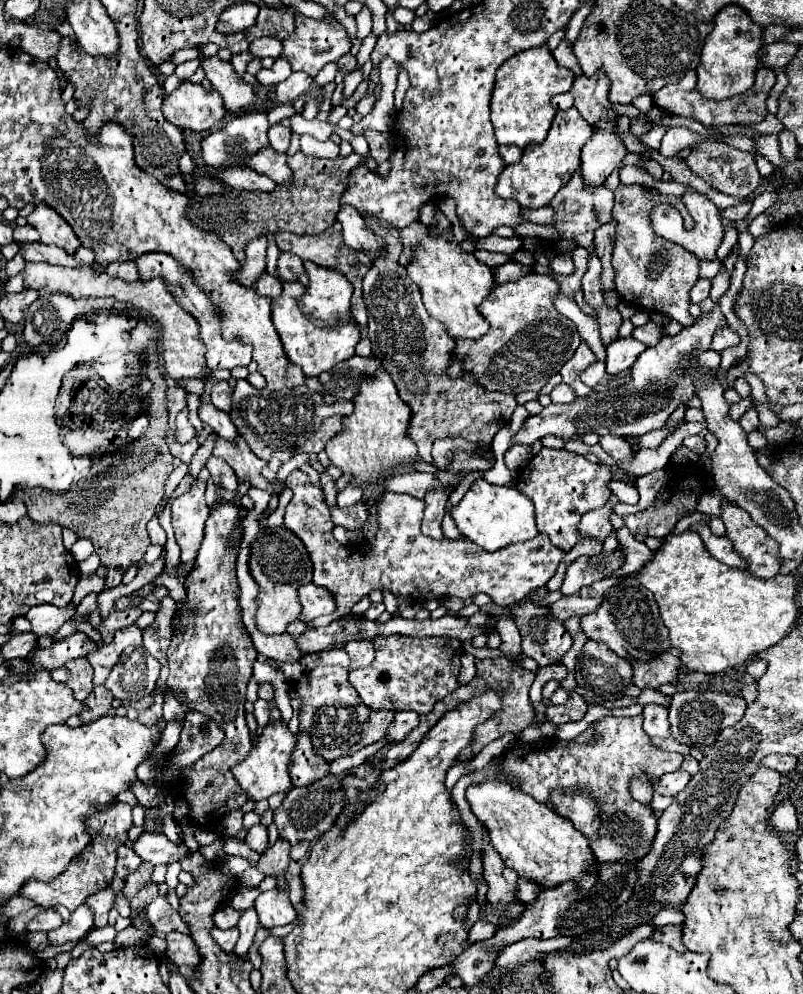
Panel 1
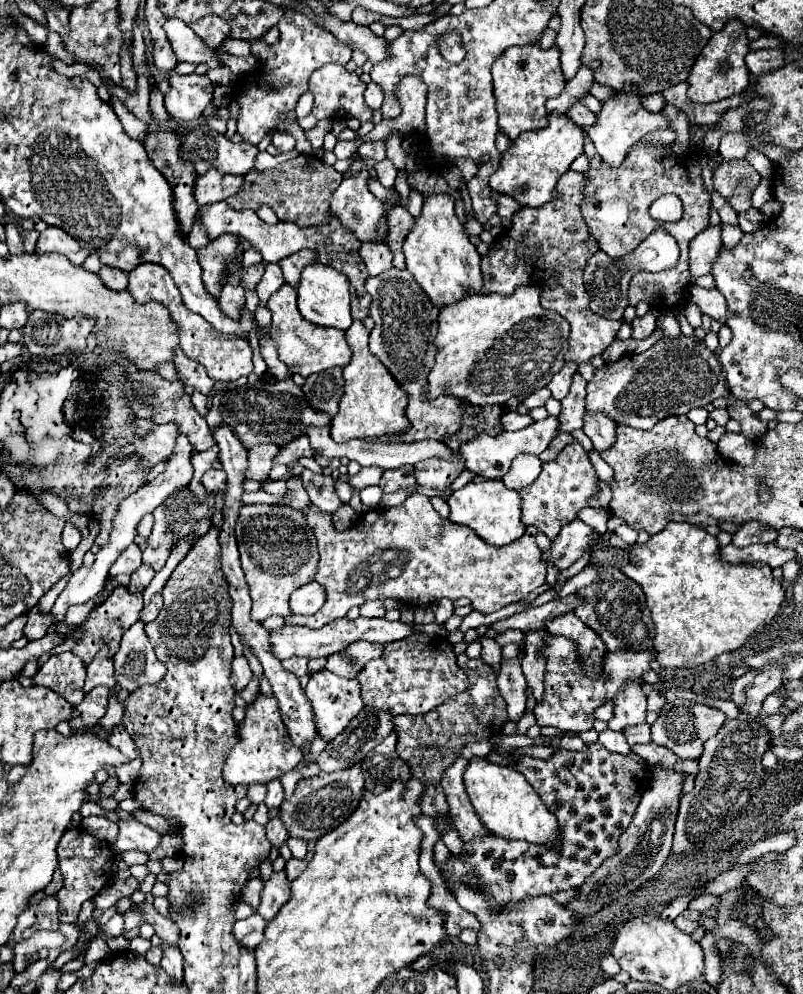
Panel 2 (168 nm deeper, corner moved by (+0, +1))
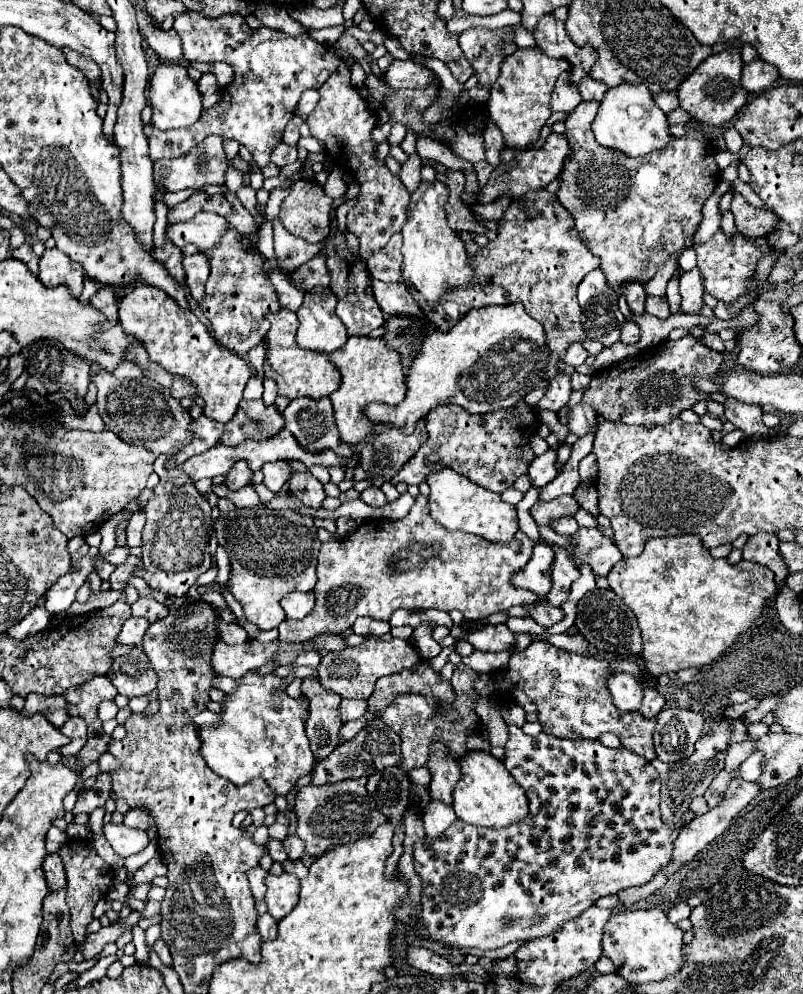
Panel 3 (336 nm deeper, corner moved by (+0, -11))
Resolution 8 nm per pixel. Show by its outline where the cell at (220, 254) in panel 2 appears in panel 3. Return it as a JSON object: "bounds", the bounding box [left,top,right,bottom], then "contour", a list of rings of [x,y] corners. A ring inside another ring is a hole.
{"bounds":[184,253,210,303],"contour":[[[196,253],[196,255],[184,255],[184,273],[186,273],[186,285],[190,287],[192,297],[200,303],[204,299],[204,283],[208,279],[210,263],[208,257]]]}

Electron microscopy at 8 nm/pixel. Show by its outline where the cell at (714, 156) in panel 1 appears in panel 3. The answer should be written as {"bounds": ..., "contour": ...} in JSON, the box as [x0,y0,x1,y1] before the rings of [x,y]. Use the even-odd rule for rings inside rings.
{"bounds":[730,193,778,239],"contour":[[[734,193],[730,209],[736,217],[736,229],[750,239],[766,237],[778,227],[778,217],[772,211],[752,207],[740,193]]]}

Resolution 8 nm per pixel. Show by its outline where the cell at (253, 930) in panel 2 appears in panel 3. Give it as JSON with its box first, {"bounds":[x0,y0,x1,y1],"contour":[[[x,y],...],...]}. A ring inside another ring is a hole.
{"bounds":[258,912,278,941],"contour":[[[266,912],[258,919],[258,929],[260,929],[263,941],[274,940],[276,935],[278,935],[278,921],[272,919],[272,915],[268,915],[268,912]]]}

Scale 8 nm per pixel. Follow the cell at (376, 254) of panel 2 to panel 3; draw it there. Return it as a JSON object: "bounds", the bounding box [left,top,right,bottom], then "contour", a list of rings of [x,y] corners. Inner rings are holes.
{"bounds":[374,281,424,315],"contour":[[[374,281],[374,297],[386,315],[422,315],[424,311],[412,299],[410,291],[398,283]]]}

